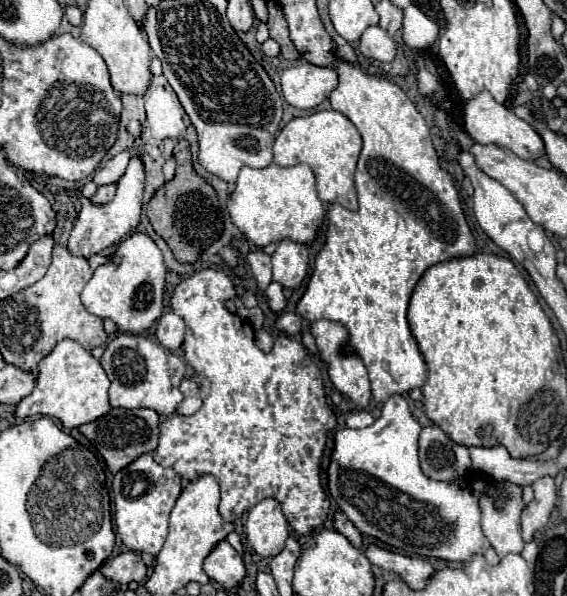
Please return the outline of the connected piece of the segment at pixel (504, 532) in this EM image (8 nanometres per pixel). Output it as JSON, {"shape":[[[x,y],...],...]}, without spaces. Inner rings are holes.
{"shape":[[[508,483],[506,491],[510,493],[510,501],[502,511],[494,509],[494,495],[484,497],[482,503],[482,531],[498,557],[506,557],[508,553],[522,553],[524,539],[520,533],[520,513],[522,513],[522,489]]]}

